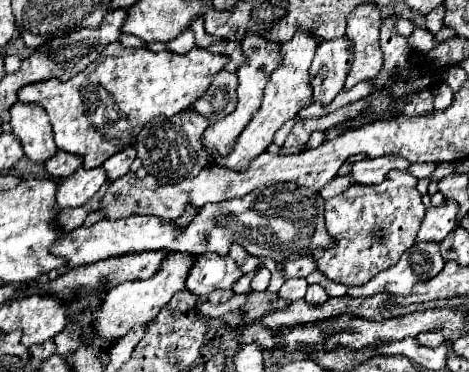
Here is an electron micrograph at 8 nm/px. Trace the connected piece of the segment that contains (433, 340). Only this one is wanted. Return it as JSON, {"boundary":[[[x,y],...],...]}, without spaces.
{"boundary":[[[424,332],[422,336],[416,336],[416,340],[422,344],[422,346],[438,346],[438,344],[444,344],[444,336],[440,332]]]}

